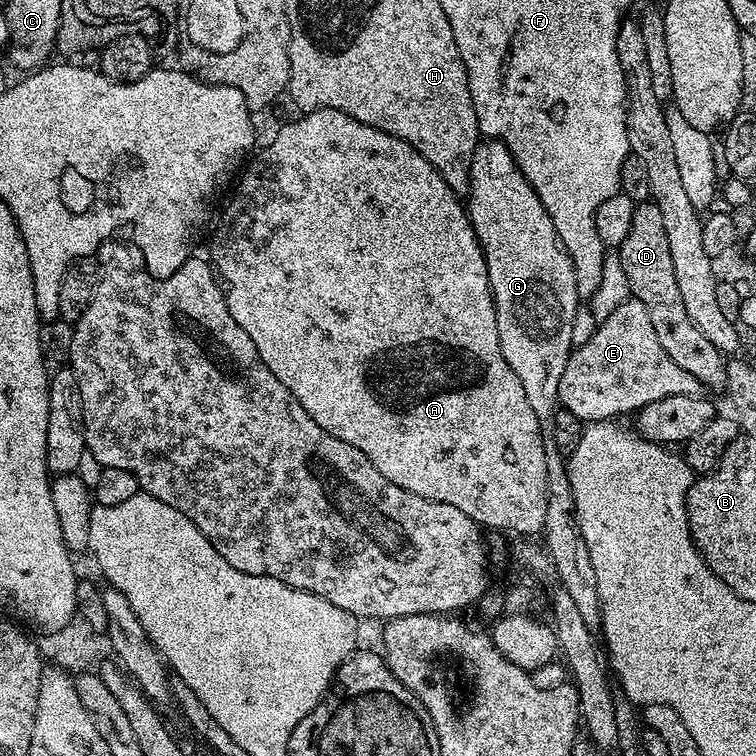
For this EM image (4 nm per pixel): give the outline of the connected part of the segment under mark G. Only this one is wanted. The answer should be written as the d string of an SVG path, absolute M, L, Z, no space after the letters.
M485 139L474 150L468 167L466 211L472 229L480 240L480 249L484 252L492 301L496 303L502 358L506 358L518 382L522 382L530 410L534 410L541 422L550 422L560 407L558 382L562 382L562 370L566 370L566 362L572 355L572 323L576 320L576 307L582 304L581 297L576 294L576 270L572 267L572 257L564 251L560 236L554 230L554 222L550 214L546 214L546 206L542 206L540 196L518 170L506 146L498 140Z

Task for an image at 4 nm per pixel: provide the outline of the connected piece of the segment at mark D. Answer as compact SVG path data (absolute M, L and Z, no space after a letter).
M637 203L634 219L630 222L630 234L626 234L618 251L622 270L626 270L626 282L630 282L632 296L642 302L642 306L646 306L646 314L650 314L654 334L658 334L662 350L666 350L670 359L677 366L682 366L686 374L694 374L701 389L709 393L723 393L726 389L728 360L716 349L714 342L710 342L710 338L706 338L706 334L702 334L702 330L698 330L694 322L690 322L690 314L686 314L682 293L679 292L678 282L674 279L674 265L670 259L670 245L662 223L662 213L658 211L656 204Z

